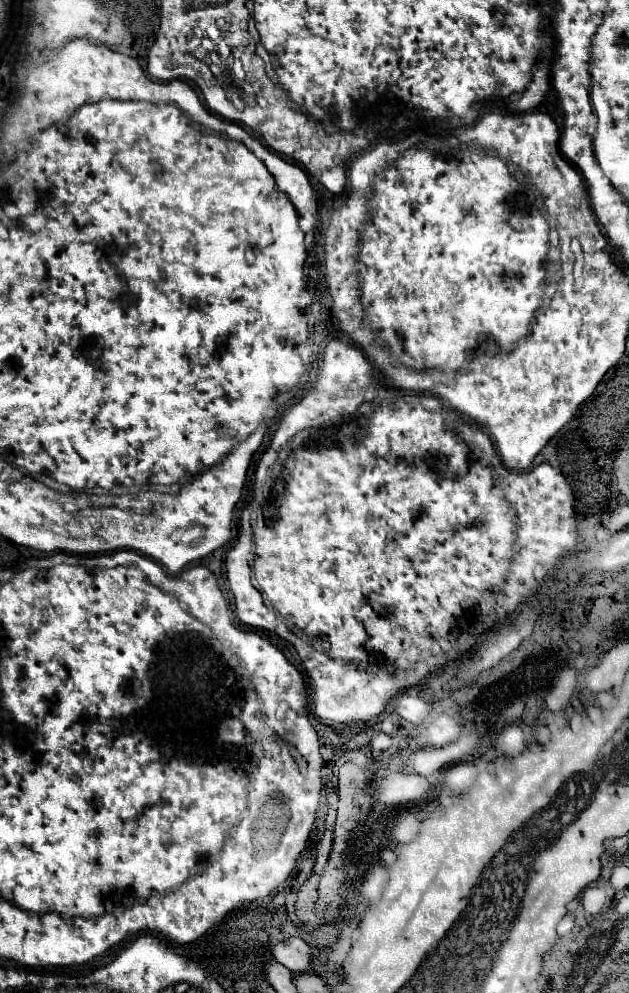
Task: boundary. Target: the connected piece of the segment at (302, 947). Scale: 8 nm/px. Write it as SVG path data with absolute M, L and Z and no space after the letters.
M285 938L271 946L271 954L277 962L289 968L293 974L303 972L309 966L309 946L301 938Z

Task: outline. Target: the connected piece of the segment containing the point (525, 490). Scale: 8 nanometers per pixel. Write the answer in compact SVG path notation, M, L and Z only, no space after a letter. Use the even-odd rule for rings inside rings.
M333 340L333 342L329 342L327 344L327 348L325 348L325 354L323 354L323 362L321 362L321 366L319 366L319 376L317 376L317 380L315 380L315 386L313 386L313 390L311 390L311 394L307 394L305 396L305 402L299 402L295 408L291 408L291 412L289 414L285 414L285 418L281 420L281 424L279 424L279 430L275 432L275 446L281 446L283 442L279 442L277 440L277 436L279 434L297 434L301 428L303 428L303 424L297 424L297 422L303 422L303 420L313 420L313 418L317 418L319 414L323 414L323 412L327 412L327 410L335 410L335 412L339 412L339 414L345 414L345 412L355 412L359 406L359 410L361 412L355 412L355 414L347 414L347 416L341 416L341 418L327 418L327 420L323 420L323 422L317 422L313 428L309 428L309 430L305 430L305 432L301 432L301 434L297 434L289 444L285 444L281 450L279 450L279 458L277 458L277 462L271 466L271 472L269 472L269 478L267 478L267 486L271 488L271 494L269 494L269 498L267 498L267 502L261 506L261 510L257 512L257 518L255 518L255 526L251 528L251 518L249 518L249 514L245 514L243 516L243 522L241 522L241 530L239 530L239 538L237 538L237 544L229 550L229 554L227 554L227 558L225 558L225 568L227 568L227 580L229 580L229 586L231 586L231 592L233 592L233 596L235 596L235 612L237 612L237 618L243 622L243 624L247 624L247 626L253 626L253 628L261 628L261 630L269 630L269 632L275 632L279 638L283 638L283 640L287 640L287 642L291 642L293 646L295 646L295 650L299 652L299 656L301 656L301 662L303 662L303 666L305 666L305 670L307 670L307 674L309 674L309 680L313 680L313 682L309 682L309 706L313 704L313 714L315 716L319 716L321 720L331 720L331 722L355 722L355 720L369 720L369 718L373 718L373 716L379 716L381 712L383 712L383 708L387 706L387 702L389 702L389 698L397 692L397 690L401 690L401 688L405 688L405 683L418 684L425 678L428 677L432 672L437 671L441 667L445 665L445 662L449 662L451 658L457 658L459 654L463 654L469 646L475 646L475 640L477 640L477 634L481 634L483 630L487 630L487 628L491 628L493 624L497 624L499 620L503 620L505 616L507 616L507 612L505 612L505 608L501 608L501 592L507 592L507 596L511 598L511 602L513 602L513 606L517 606L519 604L519 594L521 594L521 598L527 598L537 586L539 586L539 582L543 582L545 580L545 576L547 576L547 572L555 566L555 562L565 554L565 552L569 552L573 546L575 546L575 542L577 542L577 518L575 518L575 510L573 510L573 492L571 492L571 486L567 484L567 480L565 480L565 476L559 472L559 470L555 470L551 464L541 464L541 466L537 466L537 468L533 468L531 472L513 472L509 471L505 468L501 463L491 463L495 460L495 456L497 456L496 448L493 444L493 441L488 436L488 434L482 429L482 426L479 424L475 424L475 422L471 421L469 418L463 418L461 414L457 414L457 412L453 412L453 410L449 410L449 408L441 408L441 412L429 412L419 400L417 400L419 396L407 396L407 394L401 394L401 392L391 392L391 394L387 394L385 396L385 388L381 386L381 384L377 384L377 380L373 378L373 368L371 368L371 364L367 362L367 358L363 356L363 352L359 350L359 348L355 348L355 346L351 346L351 344L345 344L345 342L341 342L341 340ZM253 530L255 530L255 544L257 544L257 550L255 550L255 562L253 562L253 570L257 572L257 582L259 582L259 586L261 586L261 590L263 590L263 594L271 600L271 606L283 616L283 618L287 618L293 626L297 626L297 628L301 628L309 638L323 638L323 640L327 640L329 642L329 656L333 656L333 658L343 658L345 662L353 662L353 664L357 664L357 666L365 666L365 664L379 664L379 666L385 666L385 664L389 664L389 666L399 666L400 669L407 670L408 679L405 679L405 674L403 672L385 672L385 670L377 670L377 672L373 672L373 670L369 670L369 668L353 668L353 664L345 664L343 660L333 660L333 658L329 658L329 656L325 656L323 652L317 652L311 644L309 644L309 640L301 640L297 634L293 634L293 632L289 632L289 628L285 628L285 622L281 620L281 616L277 616L277 612L273 612L273 608L265 608L265 602L261 600L261 592L257 592L257 588L253 586L253 582L251 582L251 564L249 564L249 556L253 556Z

